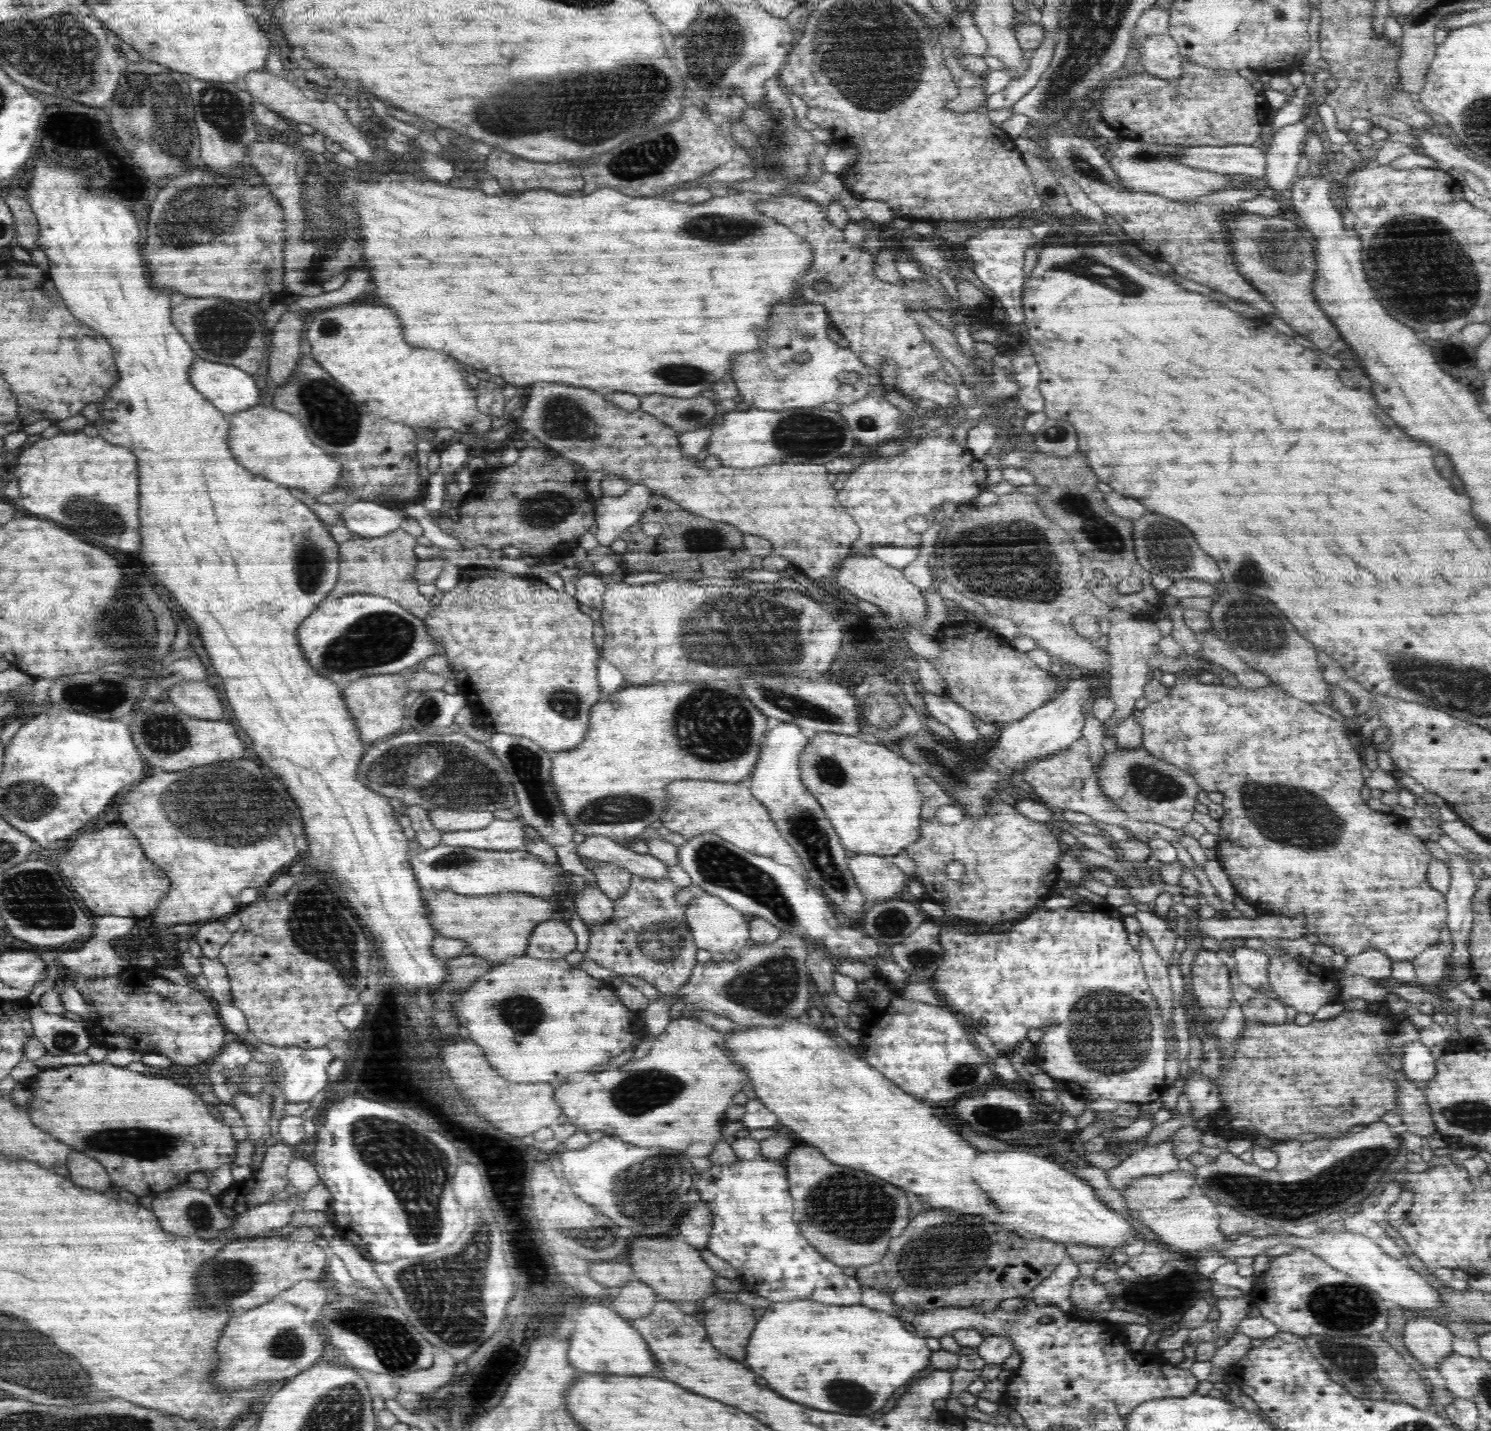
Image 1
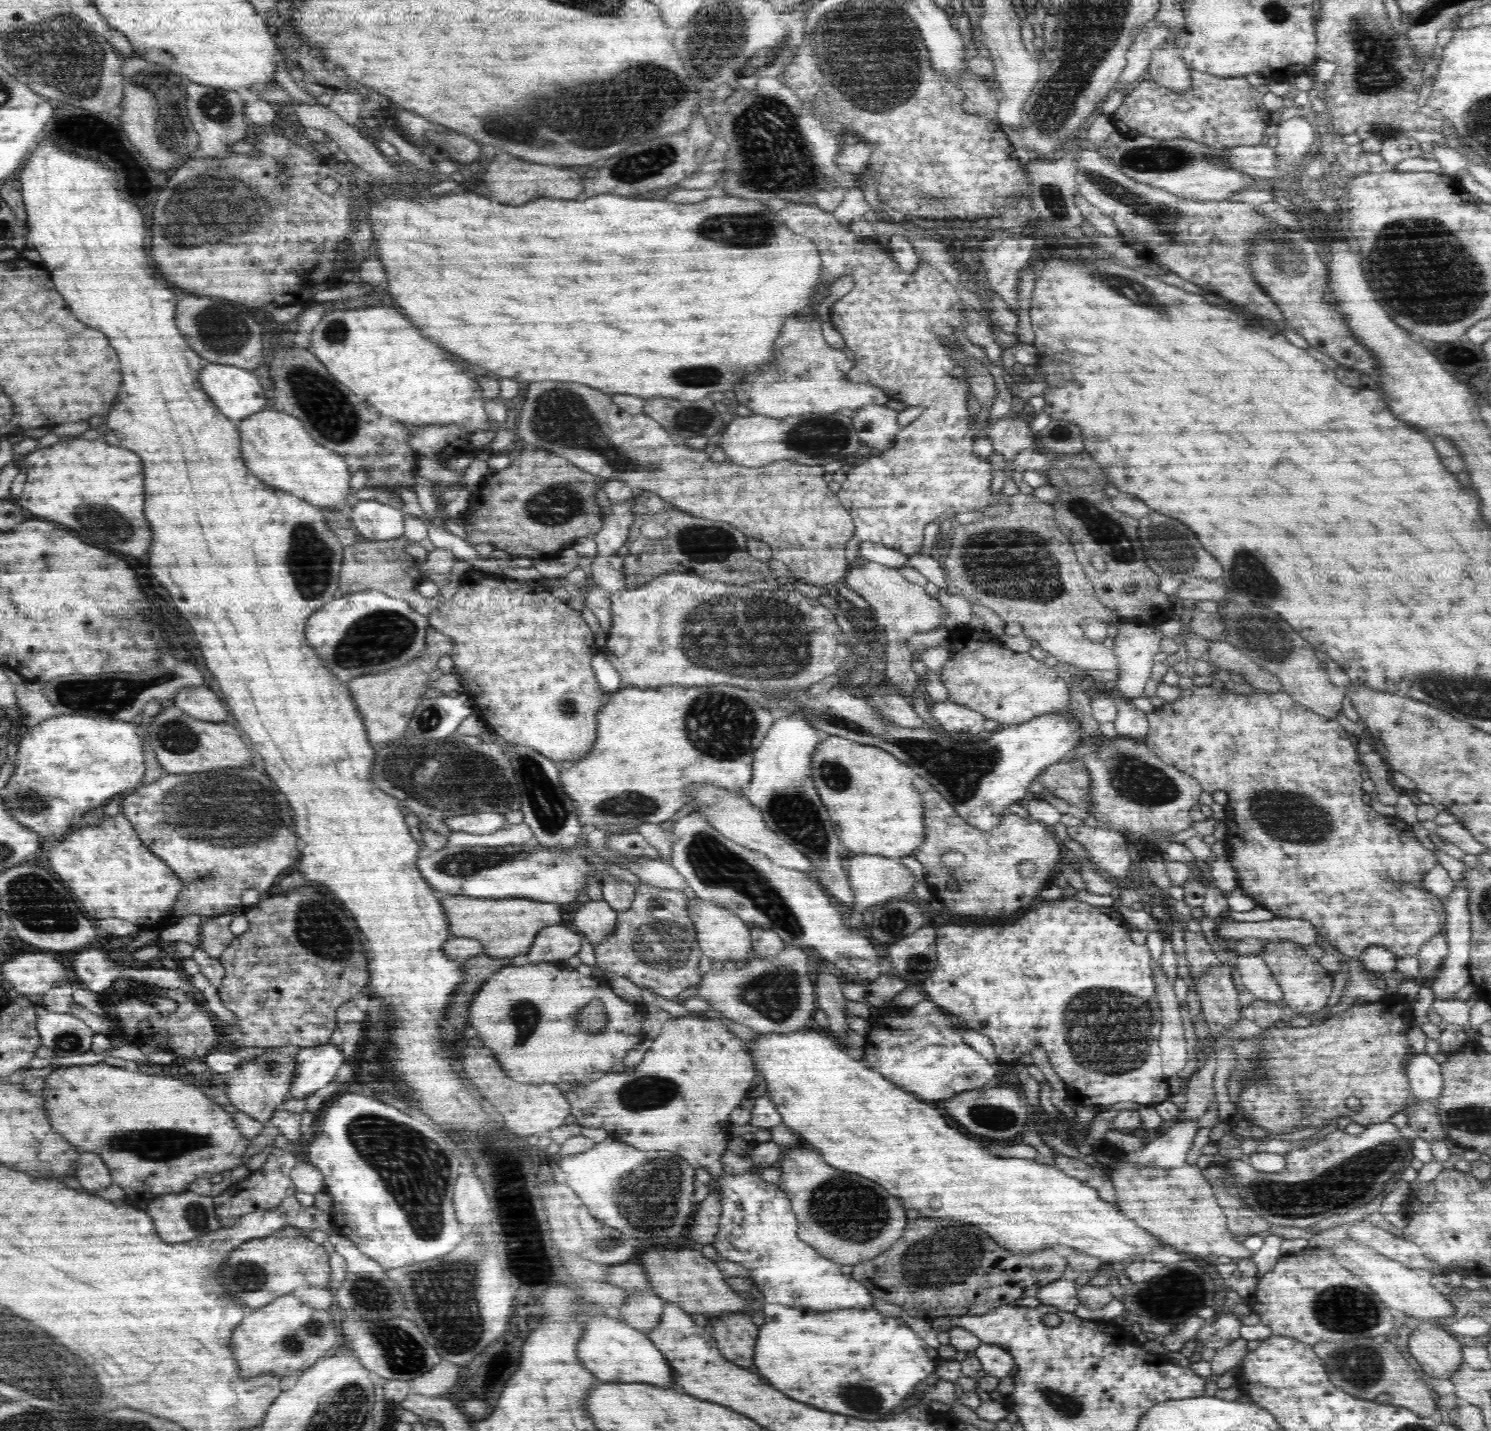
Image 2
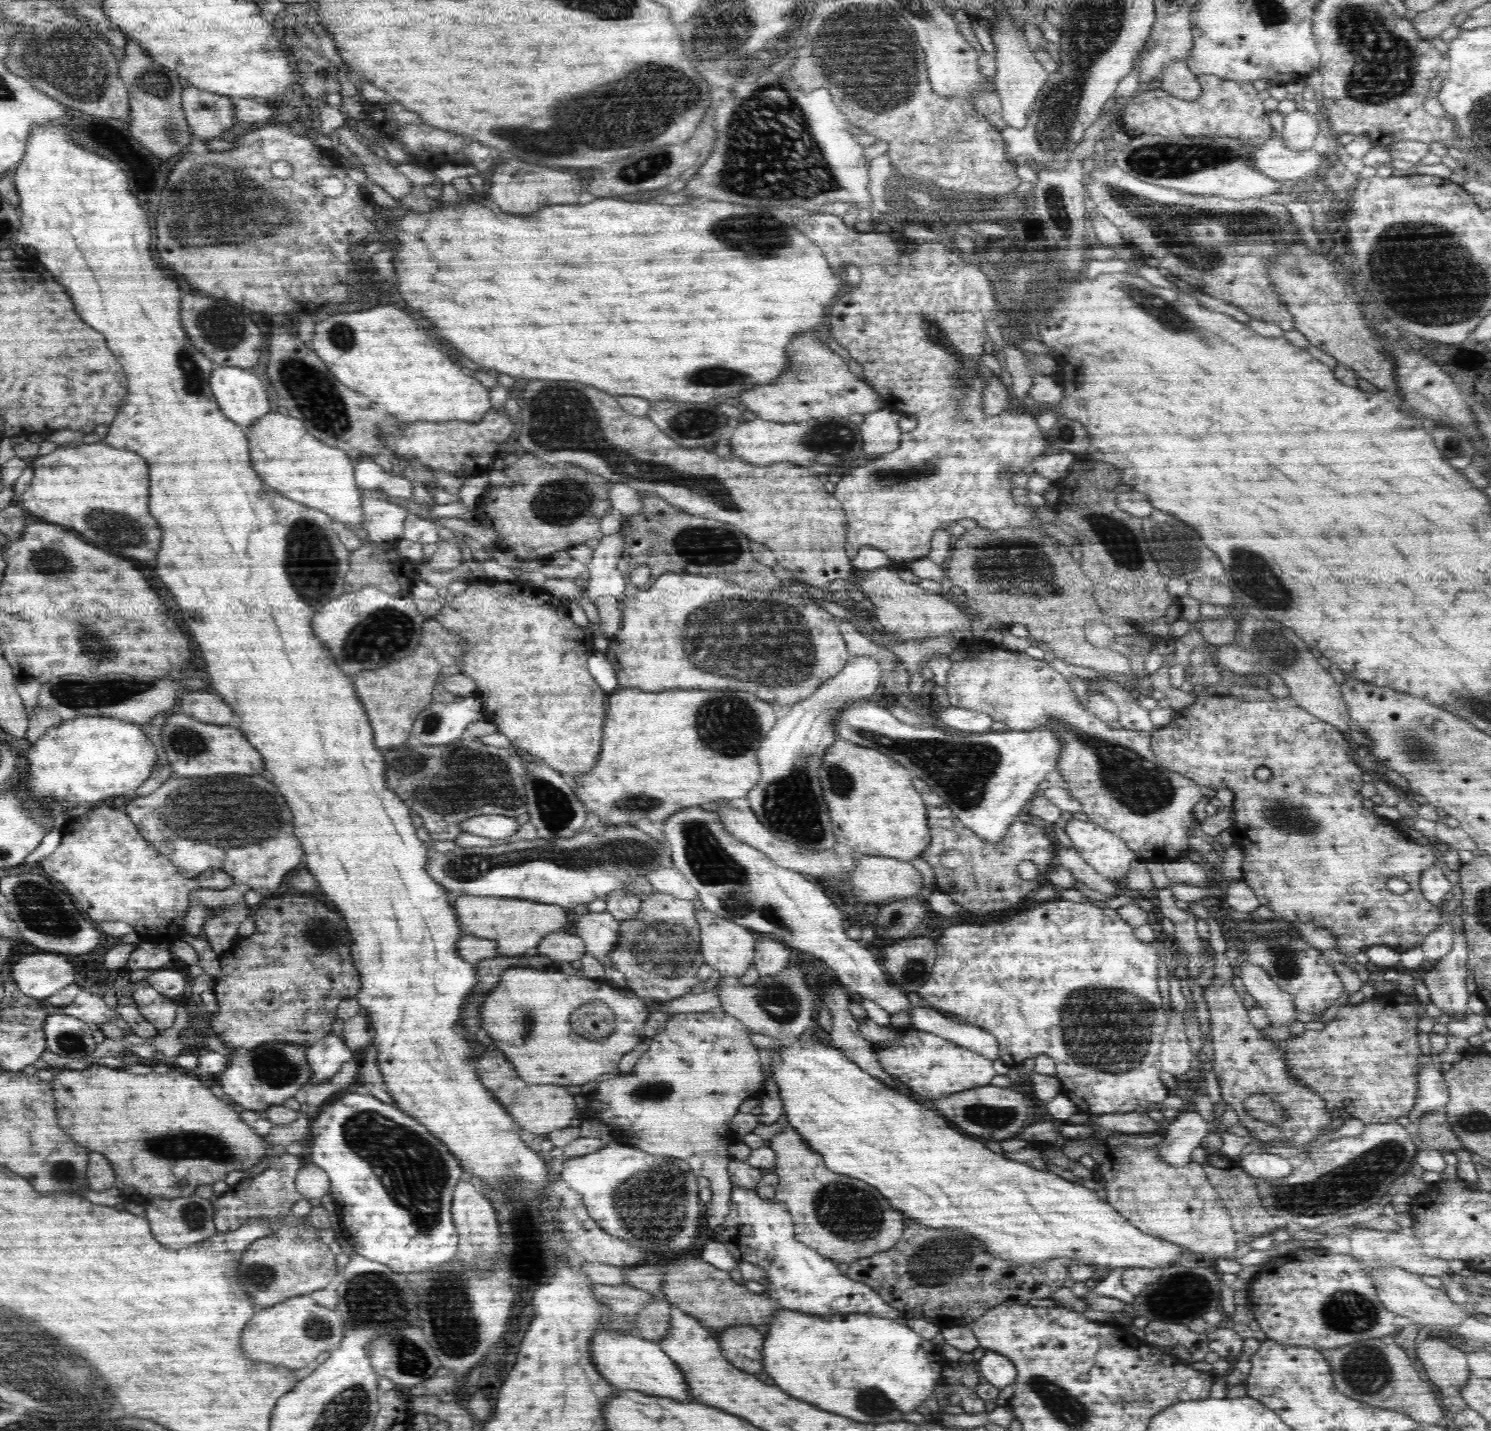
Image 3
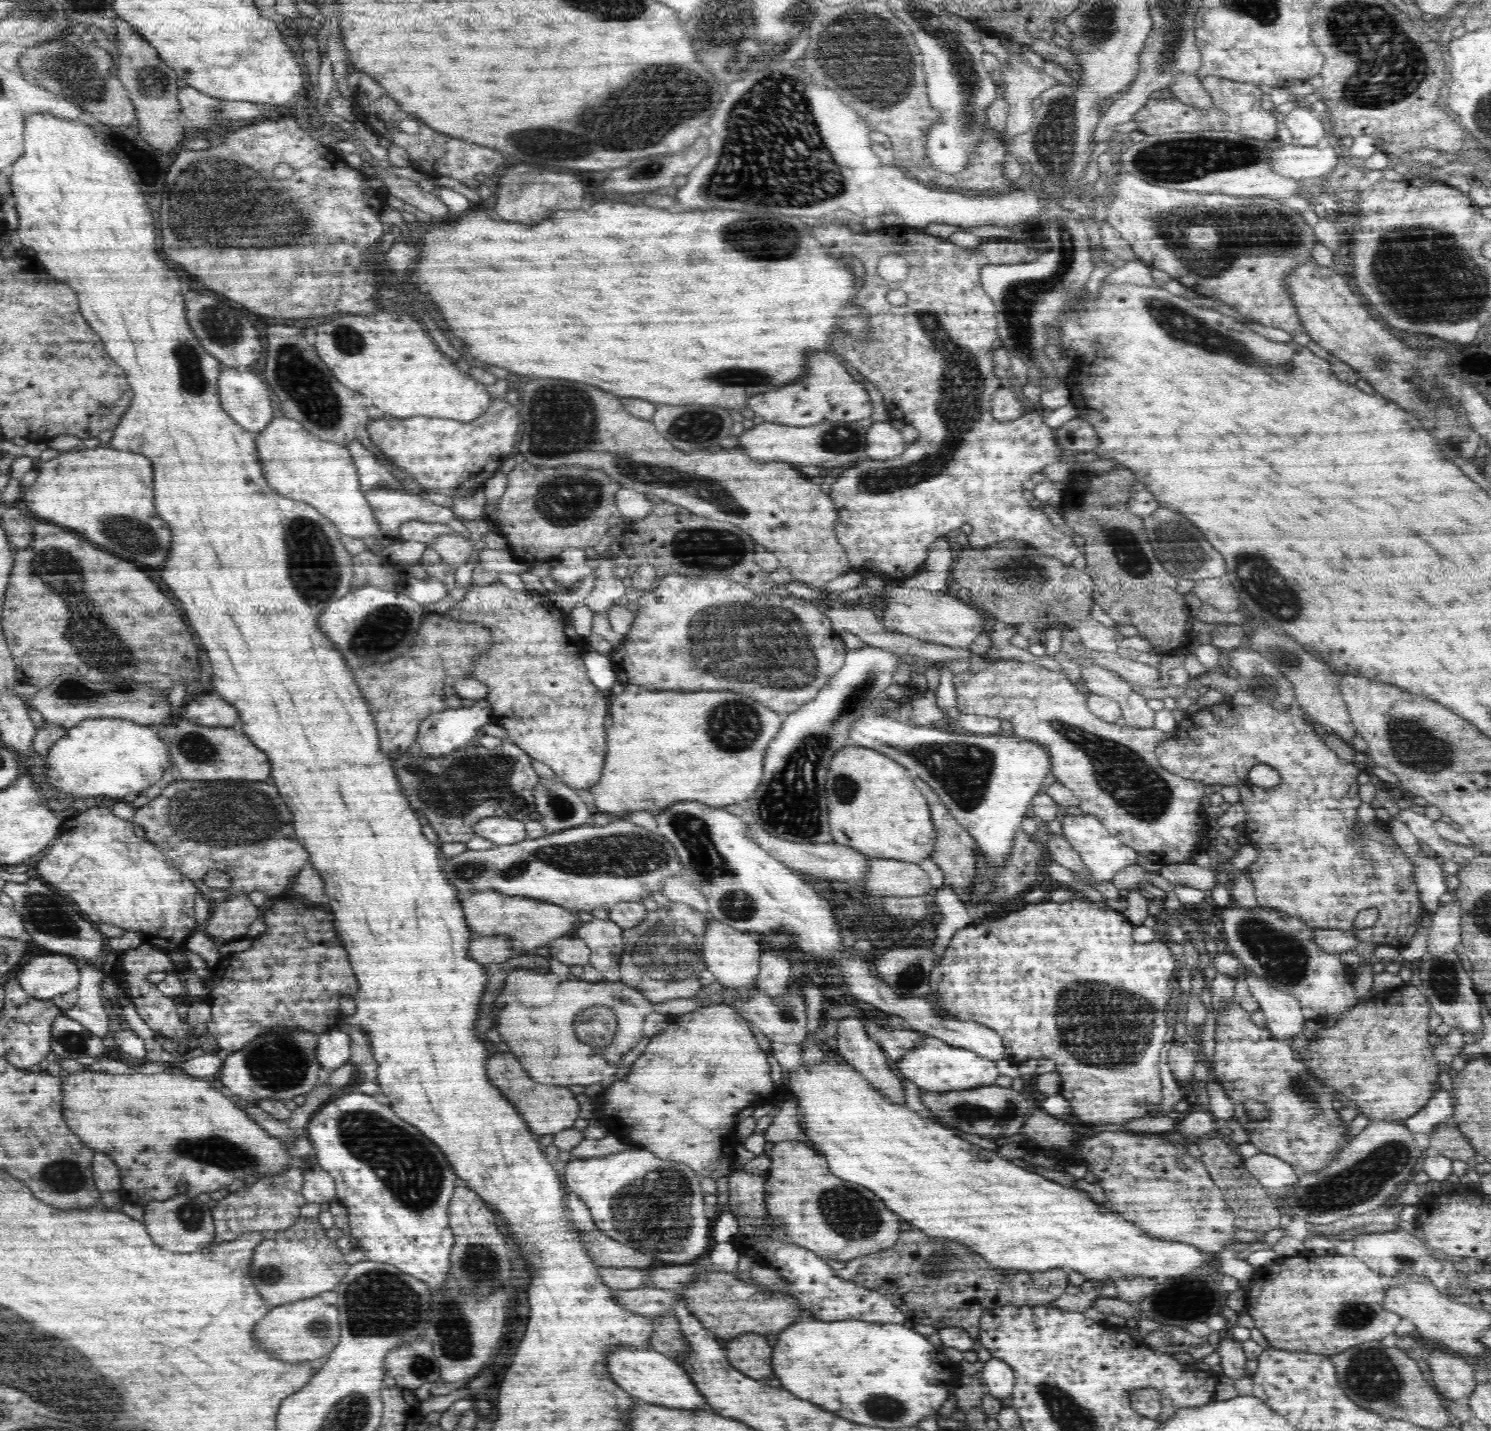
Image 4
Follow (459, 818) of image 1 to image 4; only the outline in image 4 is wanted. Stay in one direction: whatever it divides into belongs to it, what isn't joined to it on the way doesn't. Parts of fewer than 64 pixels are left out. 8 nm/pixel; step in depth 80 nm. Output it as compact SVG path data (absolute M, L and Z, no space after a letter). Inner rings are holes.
M490 816L480 819L475 834L490 840L495 846L514 845L528 839L525 823L510 817Z

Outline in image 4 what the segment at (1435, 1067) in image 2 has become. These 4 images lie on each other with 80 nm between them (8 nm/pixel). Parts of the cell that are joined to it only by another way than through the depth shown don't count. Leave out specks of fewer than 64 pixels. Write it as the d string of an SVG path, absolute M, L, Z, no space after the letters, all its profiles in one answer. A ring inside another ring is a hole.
M1441 1084L1434 1090L1428 1104L1406 1118L1405 1125L1416 1134L1432 1134L1440 1124L1446 1124L1452 1118L1450 1097Z

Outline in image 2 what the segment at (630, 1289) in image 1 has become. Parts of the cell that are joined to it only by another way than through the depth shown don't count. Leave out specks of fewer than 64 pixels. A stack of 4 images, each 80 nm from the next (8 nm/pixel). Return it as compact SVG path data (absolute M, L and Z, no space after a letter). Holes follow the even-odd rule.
M652 1290L638 1292L638 1294L630 1292L628 1302L622 1304L619 1310L622 1313L622 1319L630 1327L648 1335L659 1325L665 1302Z

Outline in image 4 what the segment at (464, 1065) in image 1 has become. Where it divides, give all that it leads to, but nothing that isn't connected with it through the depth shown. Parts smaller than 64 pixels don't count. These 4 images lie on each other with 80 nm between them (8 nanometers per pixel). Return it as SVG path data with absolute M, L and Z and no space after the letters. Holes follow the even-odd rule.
M508 1052L496 1054L488 1060L490 1082L516 1106L534 1134L556 1134L572 1128L574 1122L580 1118L580 1104L576 1101L575 1094L564 1086L536 1084L532 1082L532 1078L526 1076L528 1074L524 1074L524 1070L516 1066L516 1058L512 1058L512 1054Z

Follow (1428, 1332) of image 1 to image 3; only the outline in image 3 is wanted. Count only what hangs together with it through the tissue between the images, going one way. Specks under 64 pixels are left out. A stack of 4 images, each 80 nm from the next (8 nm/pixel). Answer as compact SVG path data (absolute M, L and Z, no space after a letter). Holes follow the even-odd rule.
M1432 1334L1420 1342L1416 1346L1416 1354L1441 1395L1446 1395L1448 1388L1452 1390L1451 1396L1458 1395L1472 1373L1466 1349L1451 1342L1442 1334Z

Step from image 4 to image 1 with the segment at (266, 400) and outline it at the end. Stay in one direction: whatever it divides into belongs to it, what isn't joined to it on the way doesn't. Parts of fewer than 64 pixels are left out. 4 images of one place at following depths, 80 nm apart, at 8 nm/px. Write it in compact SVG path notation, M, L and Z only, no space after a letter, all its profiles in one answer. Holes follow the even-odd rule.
M196 357L192 366L188 368L188 380L203 394L218 410L228 417L240 410L248 410L249 407L260 405L260 390L256 380L248 373L217 362L208 362Z

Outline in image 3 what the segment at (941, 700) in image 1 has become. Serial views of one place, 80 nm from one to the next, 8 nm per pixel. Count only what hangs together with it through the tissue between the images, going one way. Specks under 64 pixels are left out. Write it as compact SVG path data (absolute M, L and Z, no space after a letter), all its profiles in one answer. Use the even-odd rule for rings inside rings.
M950 706L939 715L946 727L953 728L956 732L983 734L992 731L993 719L980 712Z

